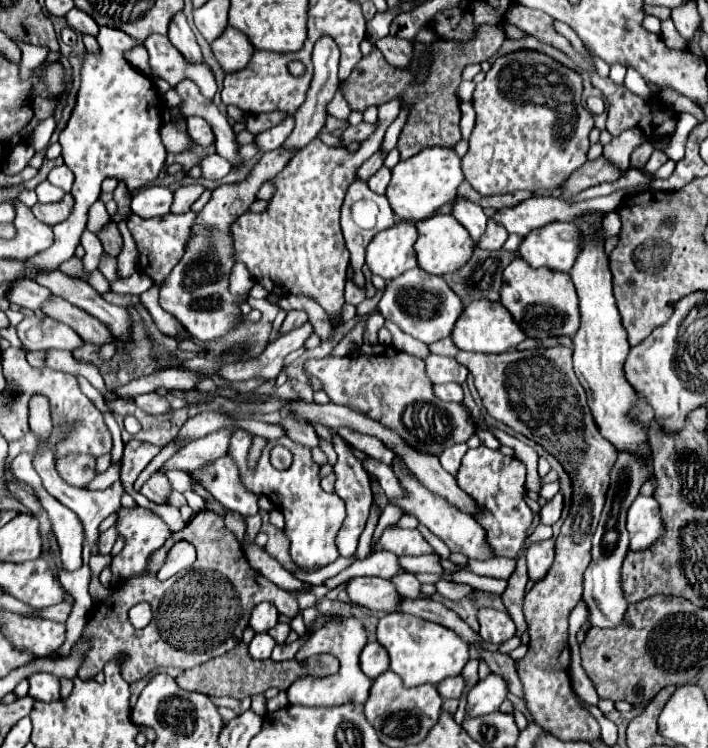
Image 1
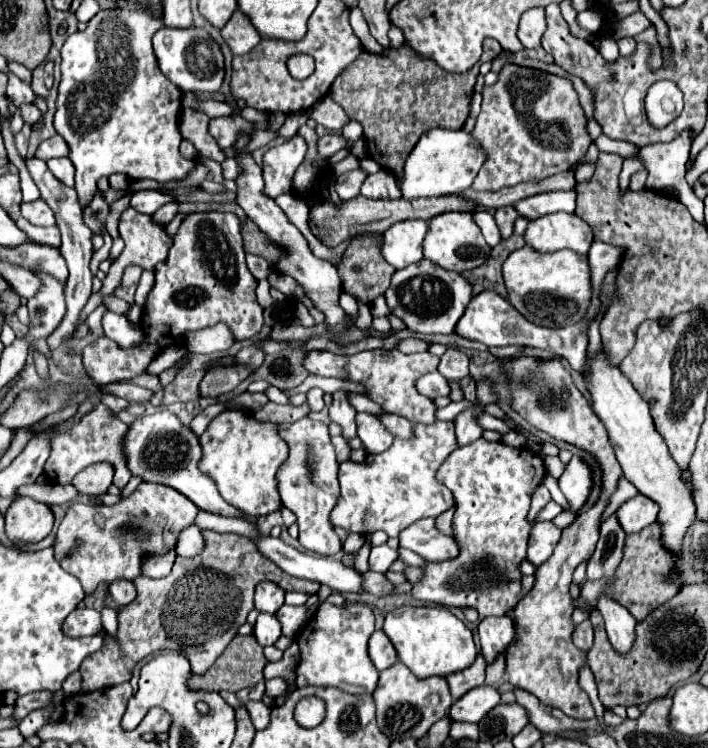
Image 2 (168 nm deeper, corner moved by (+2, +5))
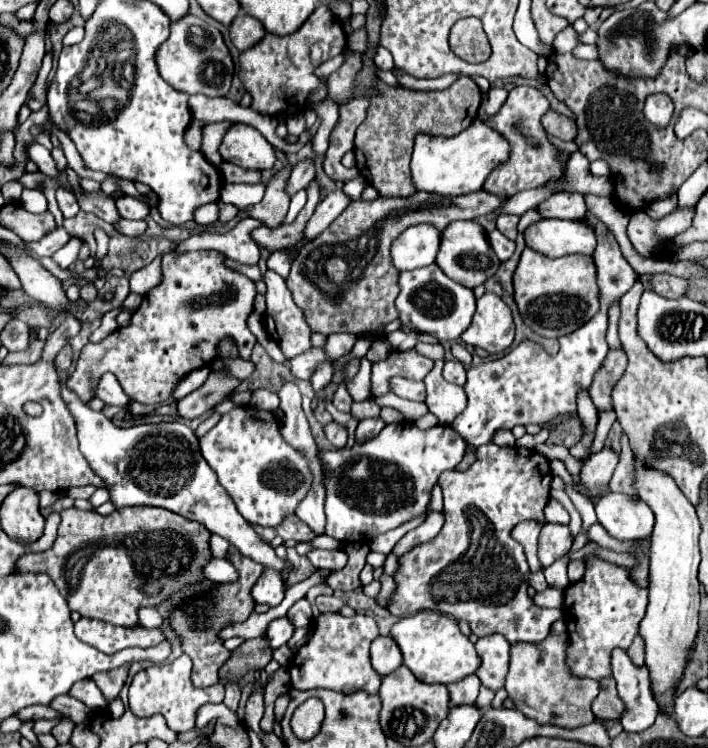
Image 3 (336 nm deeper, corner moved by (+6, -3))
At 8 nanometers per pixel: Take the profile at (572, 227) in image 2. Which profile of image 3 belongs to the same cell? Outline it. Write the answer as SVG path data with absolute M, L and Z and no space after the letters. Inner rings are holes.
M537 220L523 236L531 250L551 258L567 254L591 256L595 248L593 228L583 220Z

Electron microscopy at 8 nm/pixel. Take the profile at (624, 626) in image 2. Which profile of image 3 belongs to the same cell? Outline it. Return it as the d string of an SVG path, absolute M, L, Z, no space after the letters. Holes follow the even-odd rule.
M623 648L613 650L611 670L613 678L617 680L619 696L627 706L627 712L619 720L623 724L623 730L641 732L649 728L659 712L649 682L649 670L645 666L637 666Z

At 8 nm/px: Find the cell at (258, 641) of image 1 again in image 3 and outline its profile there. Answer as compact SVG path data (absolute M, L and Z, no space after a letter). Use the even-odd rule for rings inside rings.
M277 618L277 620L271 620L269 626L267 626L267 640L269 640L269 646L275 650L283 644L289 642L289 638L293 636L293 626L289 624L287 618Z

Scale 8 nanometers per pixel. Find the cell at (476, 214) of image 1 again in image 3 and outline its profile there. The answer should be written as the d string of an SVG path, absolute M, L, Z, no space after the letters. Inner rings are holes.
M493 230L493 232L487 234L487 238L489 238L489 244L495 250L495 254L497 254L499 260L509 260L509 256L515 252L515 242L507 240L501 232Z

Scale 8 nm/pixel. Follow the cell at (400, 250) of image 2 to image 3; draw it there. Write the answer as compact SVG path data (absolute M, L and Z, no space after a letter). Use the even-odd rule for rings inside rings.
M417 224L399 234L391 246L391 260L399 272L415 270L435 262L441 232L429 224Z

